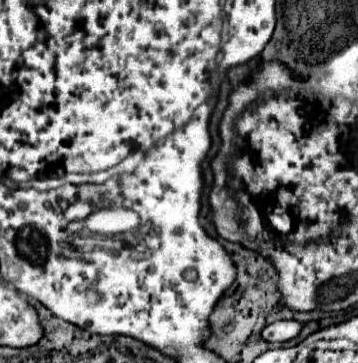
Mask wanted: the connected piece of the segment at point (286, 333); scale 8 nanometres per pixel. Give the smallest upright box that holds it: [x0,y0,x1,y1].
[263,320,301,342]

